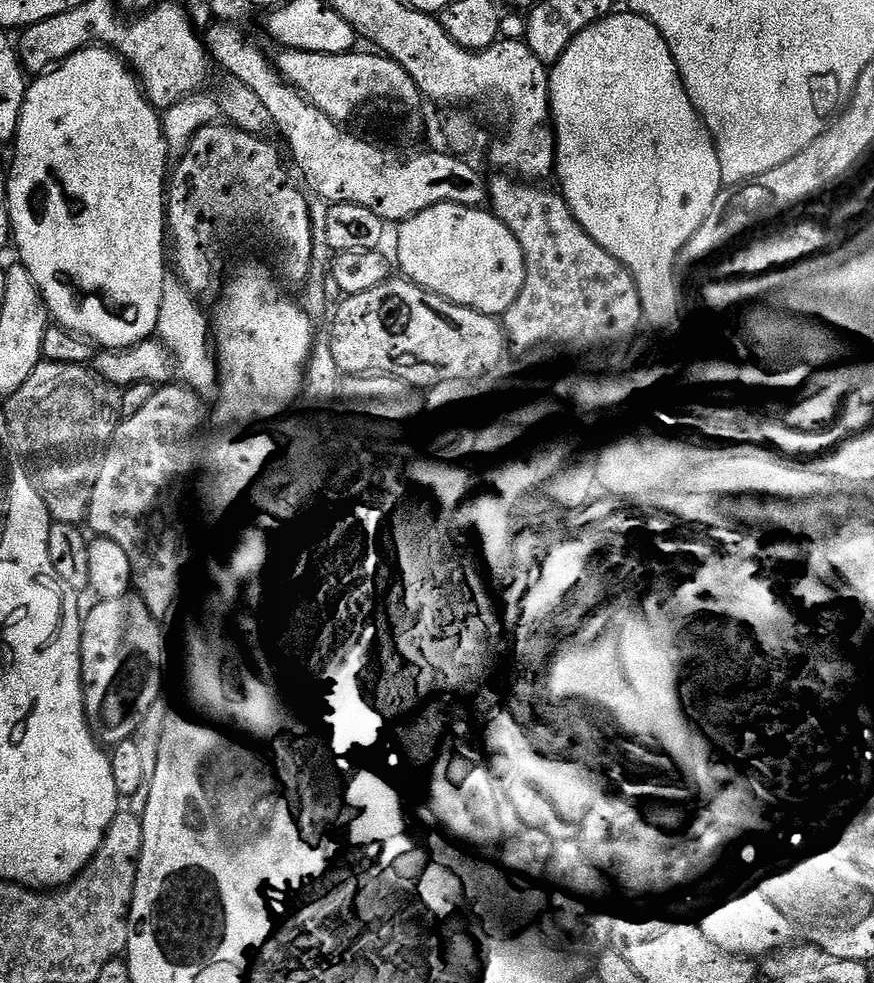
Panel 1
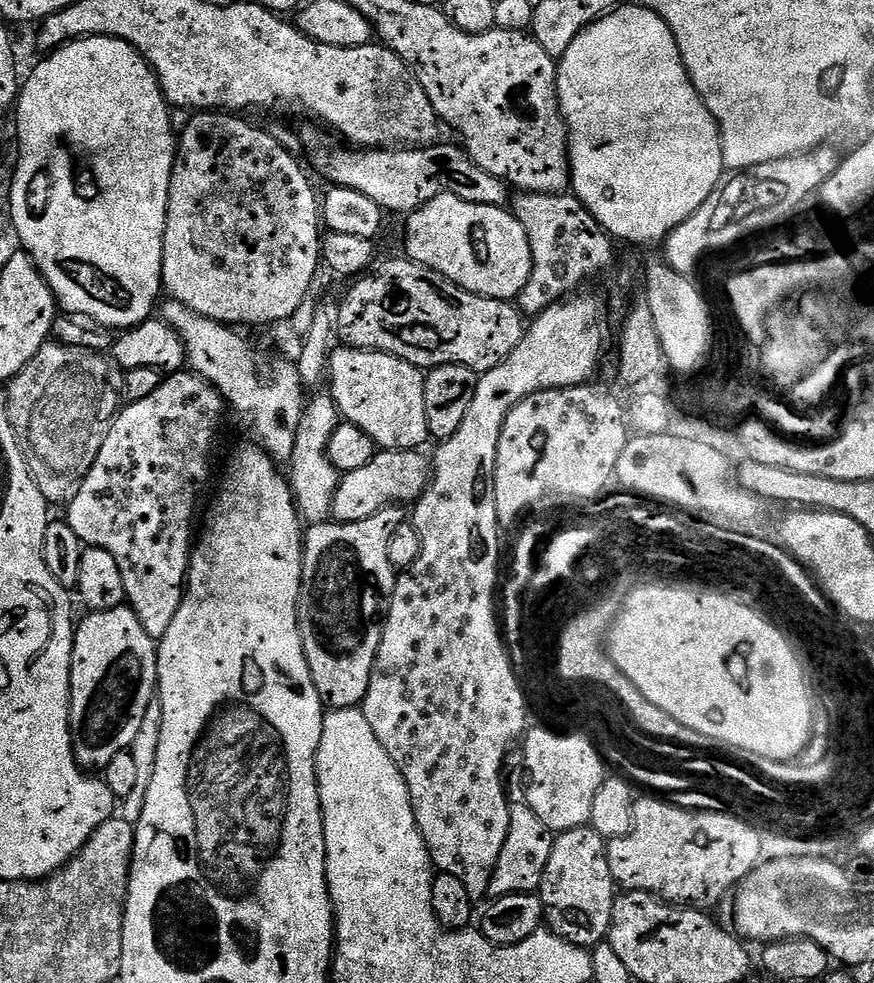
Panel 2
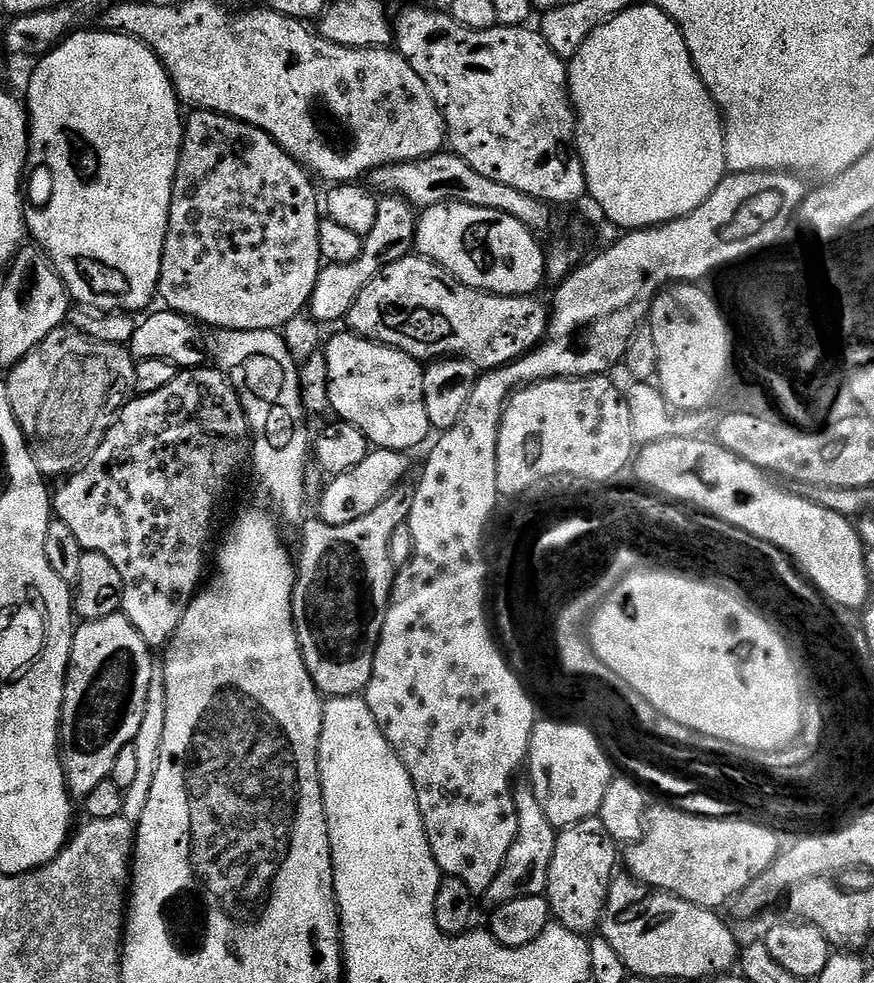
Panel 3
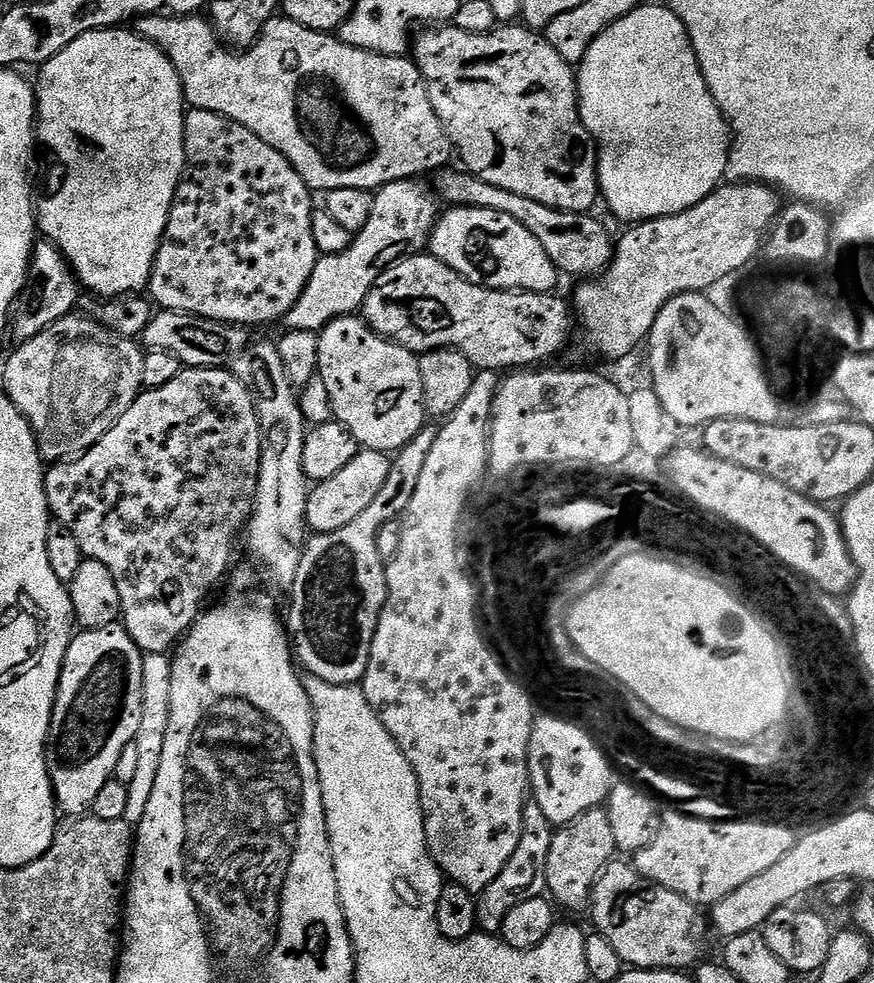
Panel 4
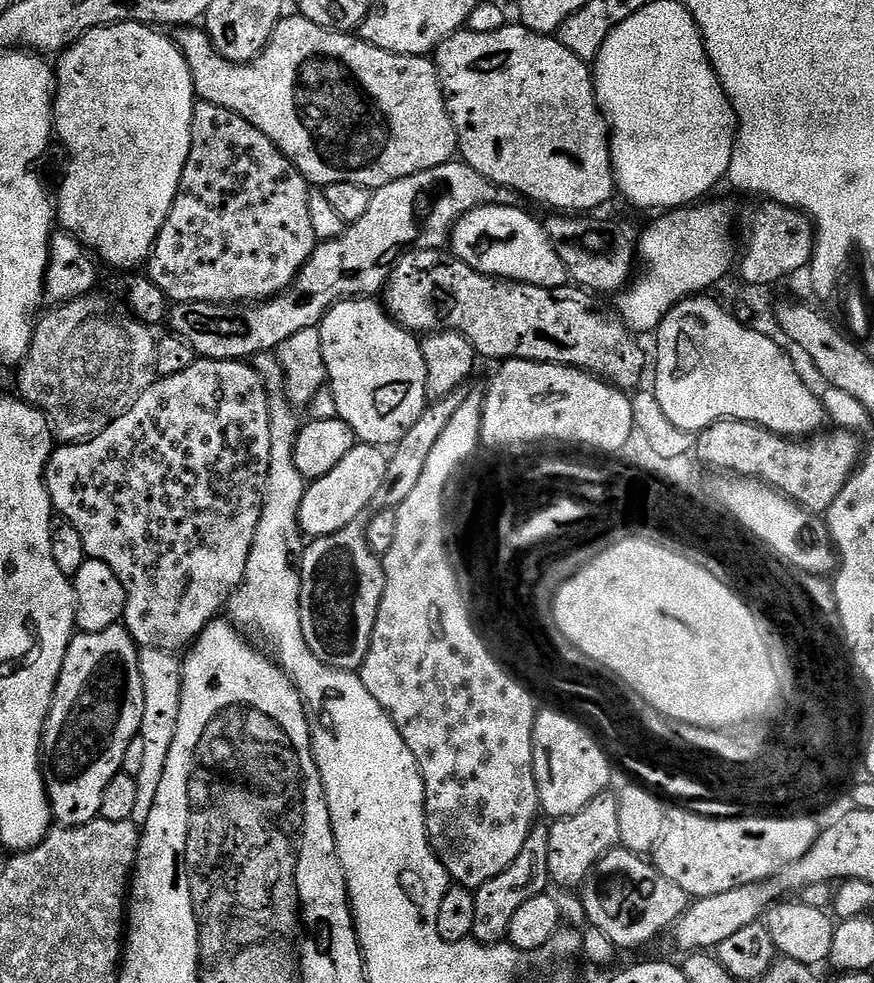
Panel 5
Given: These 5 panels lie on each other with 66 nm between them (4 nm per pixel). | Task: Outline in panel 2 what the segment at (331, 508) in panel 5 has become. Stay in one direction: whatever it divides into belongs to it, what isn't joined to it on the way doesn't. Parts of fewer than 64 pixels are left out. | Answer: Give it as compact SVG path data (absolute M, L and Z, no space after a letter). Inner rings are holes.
M420 450L377 451L376 457L359 470L343 473L332 502L331 519L338 524L358 522L389 506L408 506L420 499L430 479L430 460Z

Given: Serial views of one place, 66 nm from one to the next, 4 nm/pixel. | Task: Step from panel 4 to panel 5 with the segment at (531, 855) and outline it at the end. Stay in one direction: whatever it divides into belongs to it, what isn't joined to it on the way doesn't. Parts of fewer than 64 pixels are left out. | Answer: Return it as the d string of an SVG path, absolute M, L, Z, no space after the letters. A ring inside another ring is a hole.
M543 822L537 823L526 838L526 843L522 845L522 850L502 874L490 878L480 888L475 889L474 898L474 930L472 936L479 940L481 944L499 944L505 939L510 930L510 921L514 918L514 913L518 911L518 906L530 902L530 898L545 895L549 887L548 863L550 862L550 834L549 825Z

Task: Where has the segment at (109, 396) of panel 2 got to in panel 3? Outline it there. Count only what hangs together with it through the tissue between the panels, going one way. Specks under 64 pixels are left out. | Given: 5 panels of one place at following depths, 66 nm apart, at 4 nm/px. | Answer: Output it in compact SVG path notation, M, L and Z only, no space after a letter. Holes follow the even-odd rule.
M71 326L54 329L26 358L11 365L6 383L12 413L43 476L71 476L102 446L112 423L130 399L128 388L130 392L136 387L136 366L137 361L125 345L100 342Z

